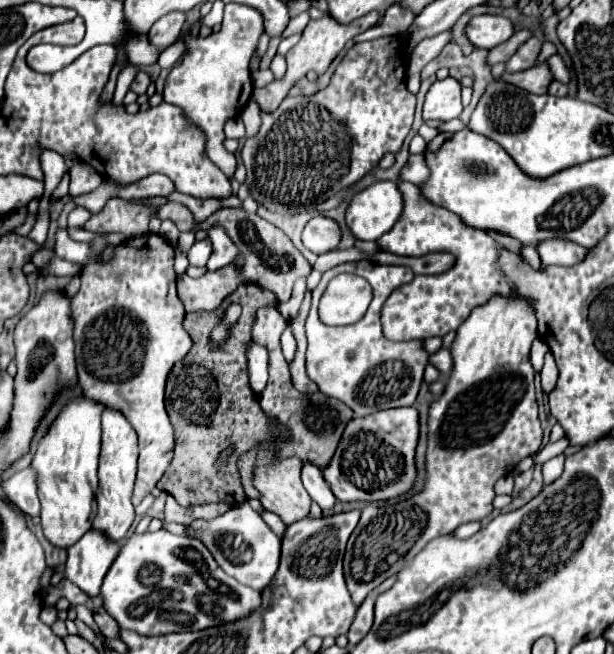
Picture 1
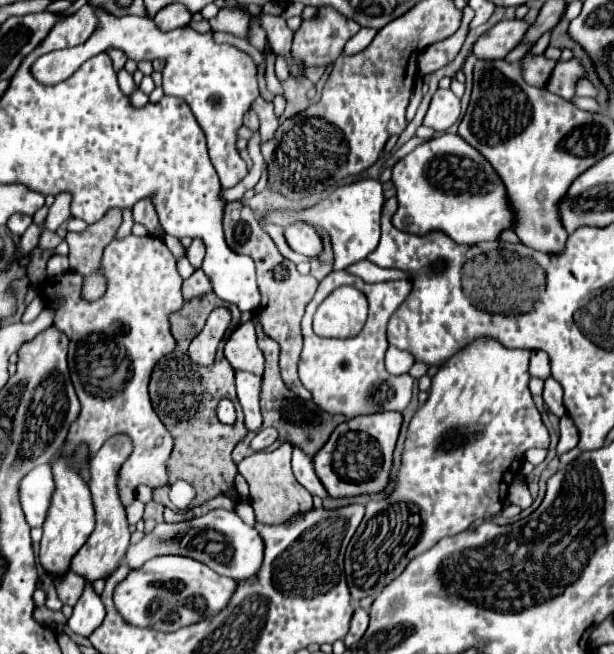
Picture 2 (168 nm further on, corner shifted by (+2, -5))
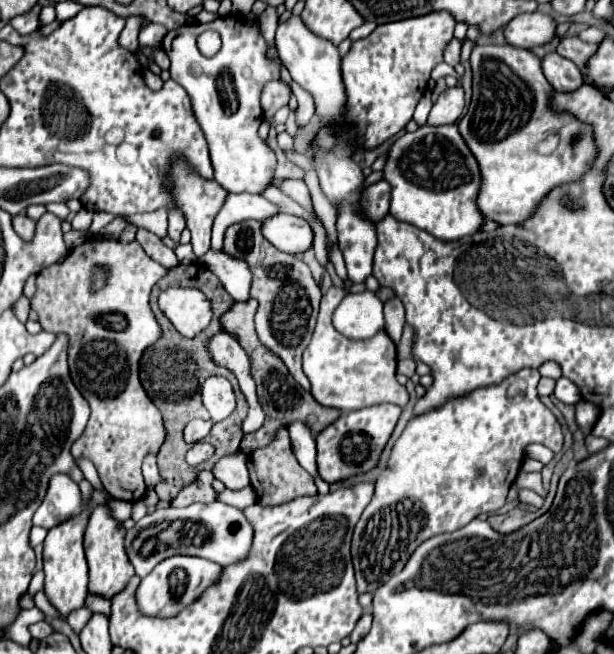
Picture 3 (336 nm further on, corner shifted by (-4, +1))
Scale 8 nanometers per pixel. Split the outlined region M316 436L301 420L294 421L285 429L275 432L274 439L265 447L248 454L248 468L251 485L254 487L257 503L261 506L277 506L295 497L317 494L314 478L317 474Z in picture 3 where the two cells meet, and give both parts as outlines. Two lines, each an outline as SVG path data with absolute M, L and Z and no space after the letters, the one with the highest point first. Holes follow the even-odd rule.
M301 420L294 421L294 423L287 425L285 429L289 433L291 448L299 466L303 467L304 471L308 471L308 474L315 478L318 475L316 436L312 434L309 427Z
M286 429L275 432L274 439L266 447L260 447L248 454L248 468L251 478L250 486L254 487L257 503L261 506L282 505L295 497L311 496L318 493L314 477L299 466Z

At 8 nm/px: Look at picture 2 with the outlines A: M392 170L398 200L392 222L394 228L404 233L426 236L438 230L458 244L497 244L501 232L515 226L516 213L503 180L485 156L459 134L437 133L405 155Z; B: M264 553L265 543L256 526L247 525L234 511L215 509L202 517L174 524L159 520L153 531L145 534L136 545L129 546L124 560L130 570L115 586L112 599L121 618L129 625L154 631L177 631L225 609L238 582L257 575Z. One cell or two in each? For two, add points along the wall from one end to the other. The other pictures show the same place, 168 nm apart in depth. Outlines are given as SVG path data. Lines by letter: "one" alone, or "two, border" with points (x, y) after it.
A: one
B: two, border (130, 569), (139, 567), (152, 556), (180, 554), (204, 562), (218, 574), (238, 581)

